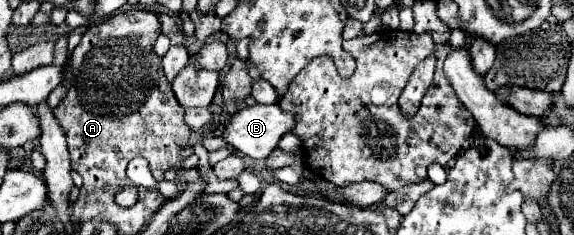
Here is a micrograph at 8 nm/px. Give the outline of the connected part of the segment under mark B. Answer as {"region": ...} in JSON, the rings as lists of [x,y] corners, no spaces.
{"region":[[[270,104],[270,106],[246,106],[242,110],[238,110],[236,114],[232,114],[226,122],[226,128],[222,132],[222,138],[232,144],[238,152],[242,152],[244,156],[256,158],[256,160],[264,160],[266,156],[270,156],[270,152],[276,148],[278,140],[282,134],[290,132],[294,126],[294,116],[290,116],[288,112],[282,112],[278,108],[278,104]]]}

